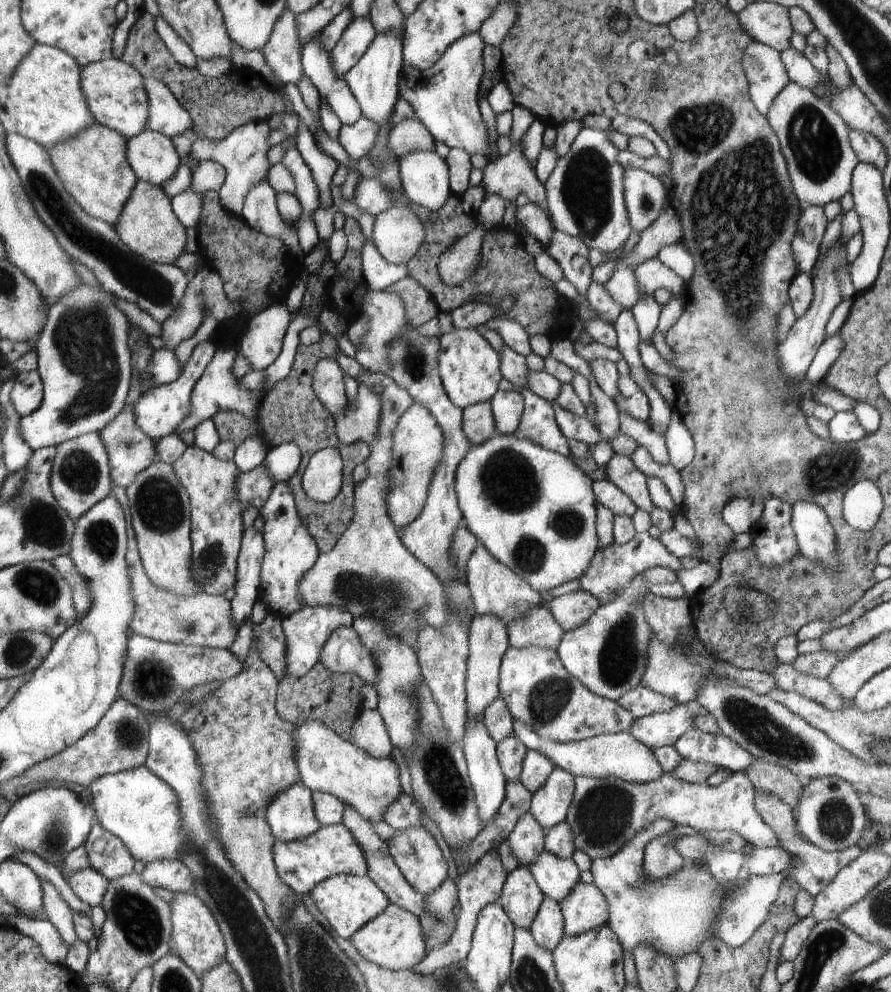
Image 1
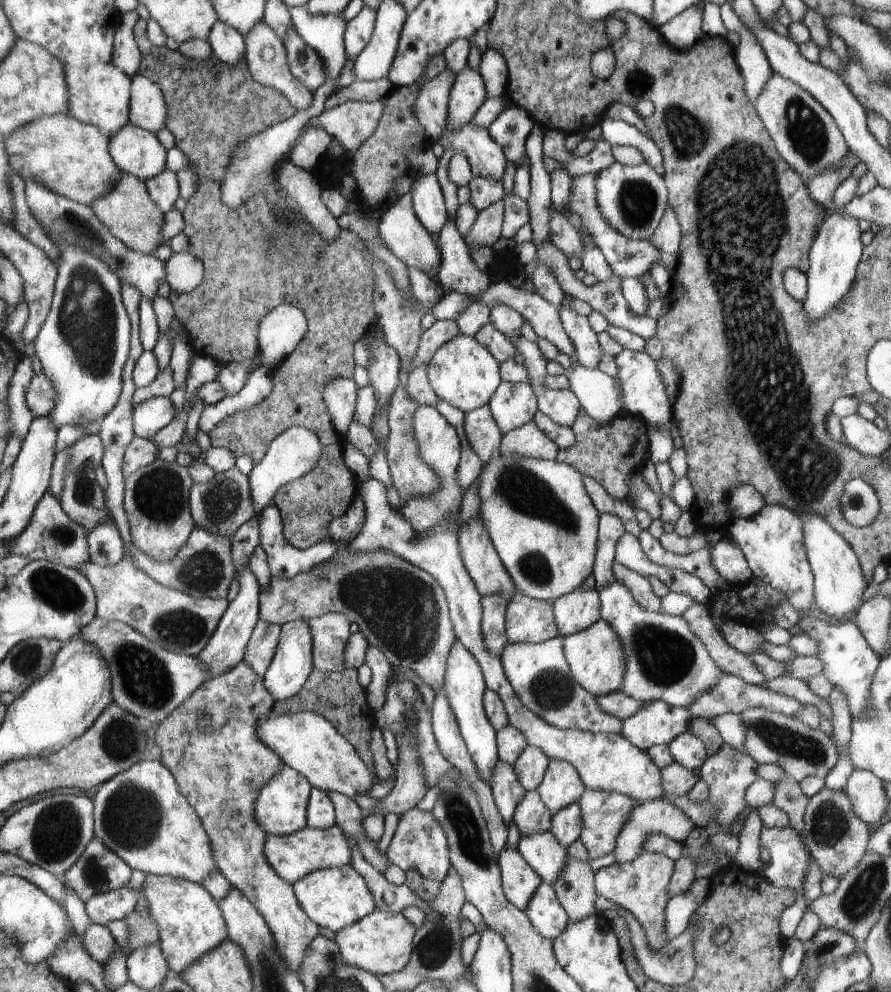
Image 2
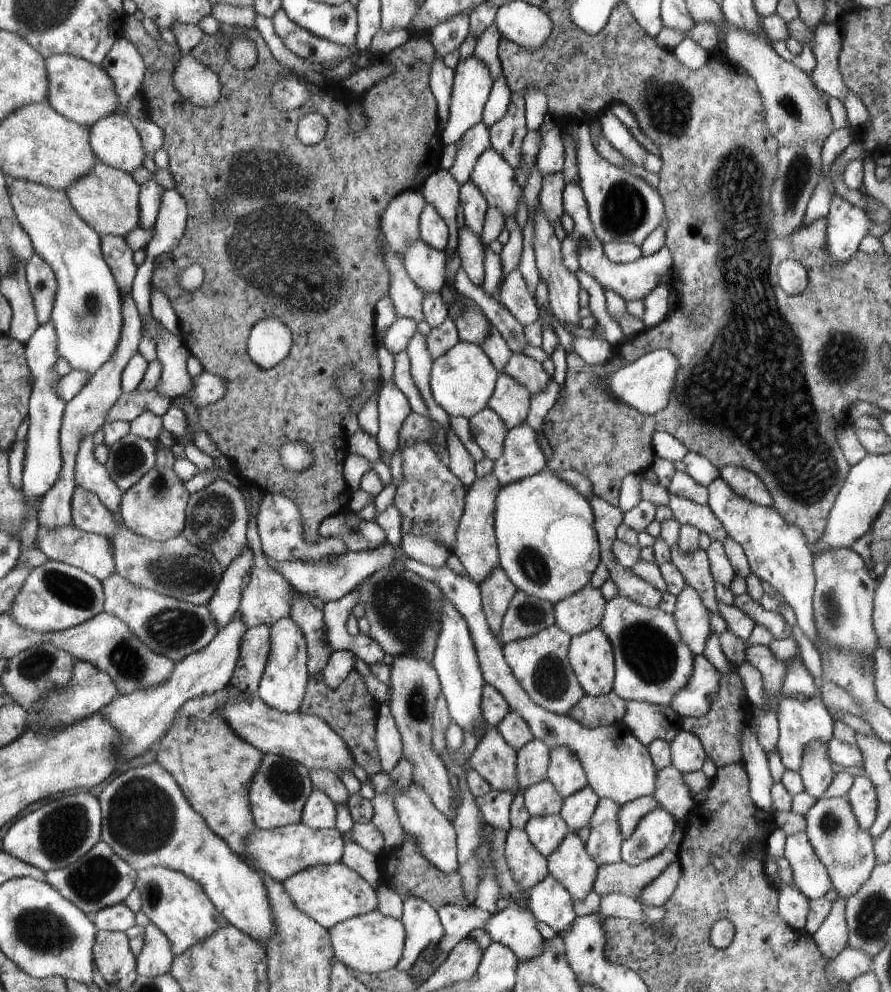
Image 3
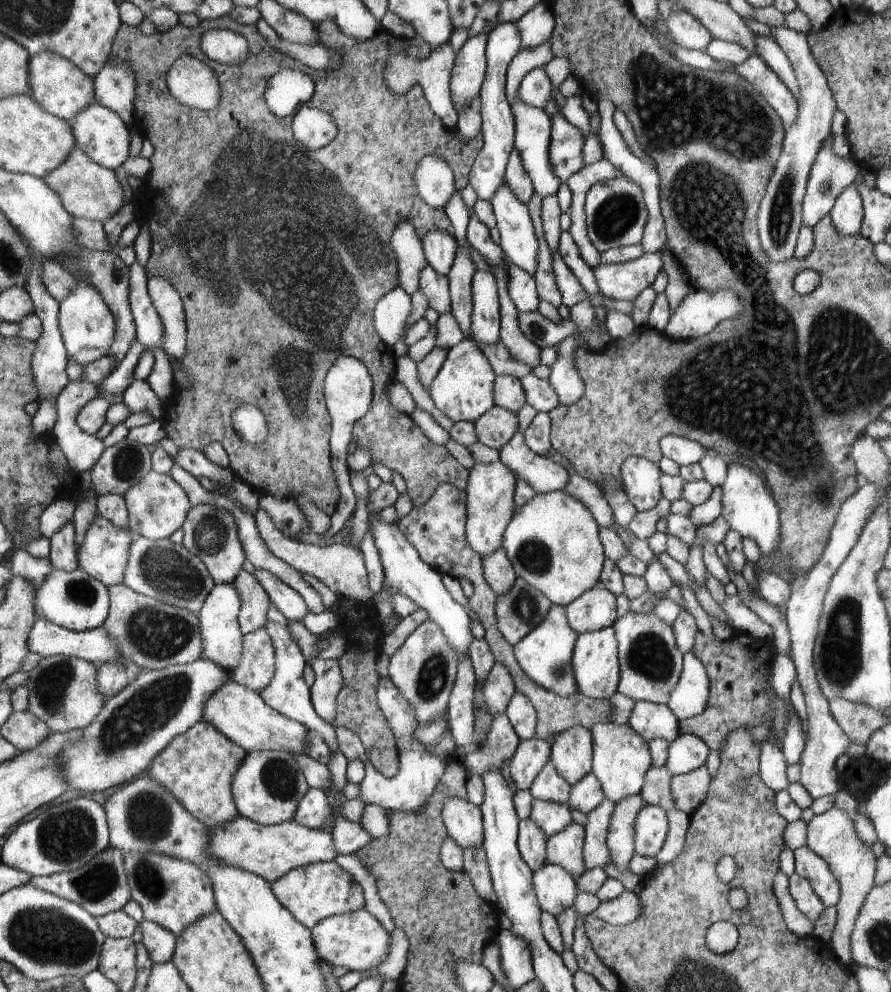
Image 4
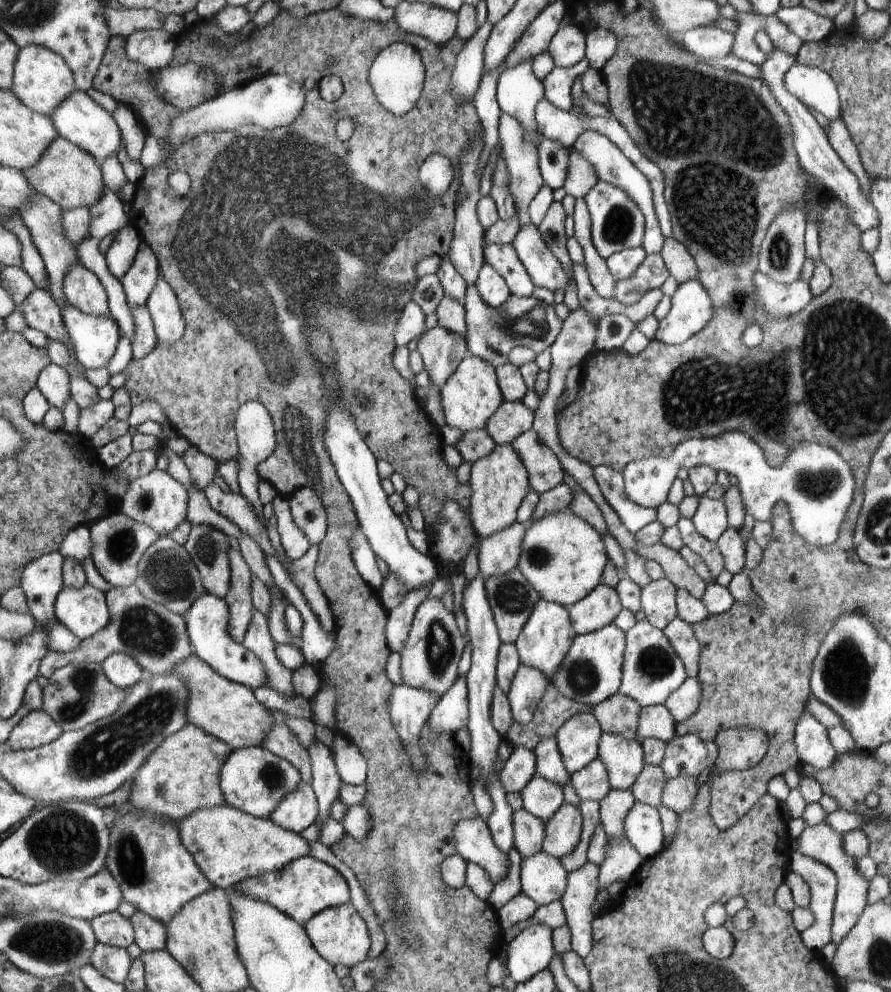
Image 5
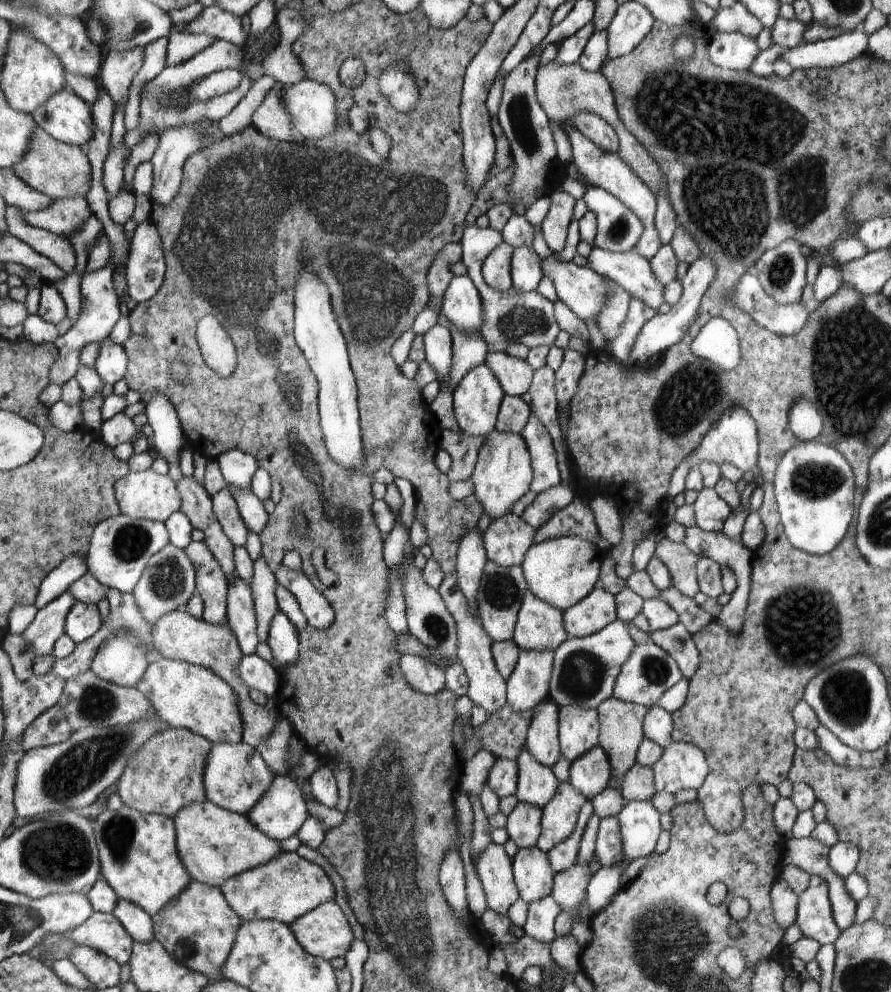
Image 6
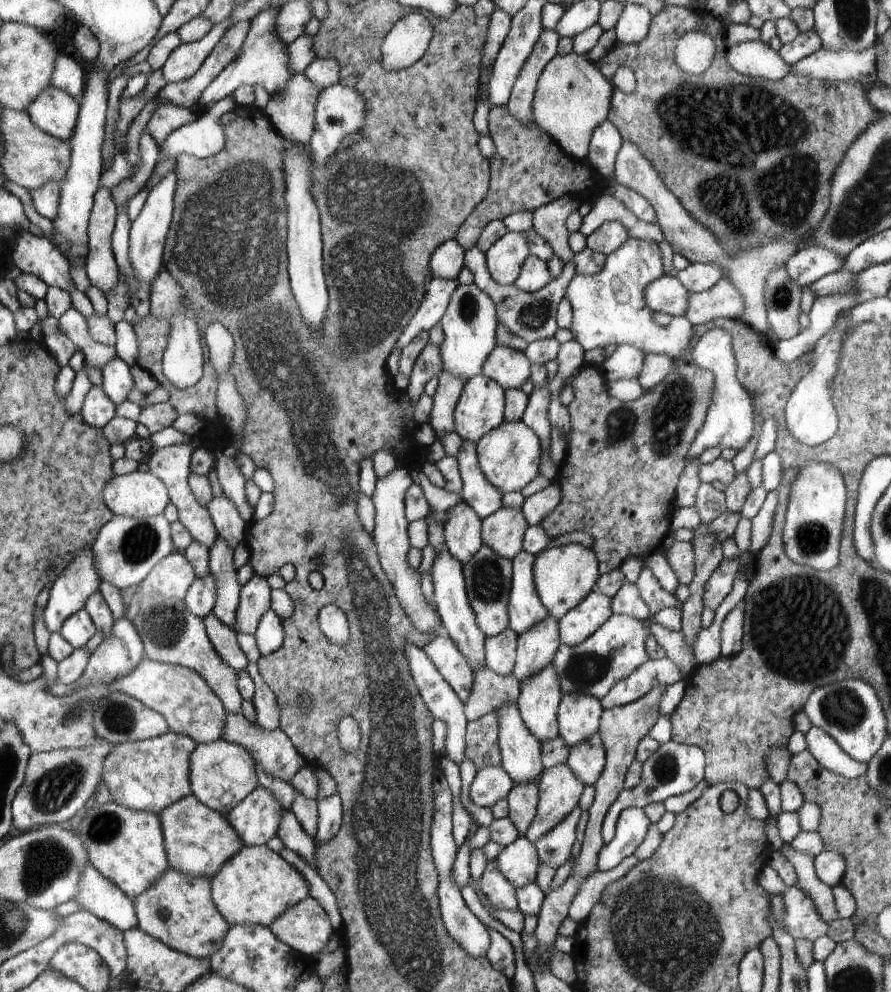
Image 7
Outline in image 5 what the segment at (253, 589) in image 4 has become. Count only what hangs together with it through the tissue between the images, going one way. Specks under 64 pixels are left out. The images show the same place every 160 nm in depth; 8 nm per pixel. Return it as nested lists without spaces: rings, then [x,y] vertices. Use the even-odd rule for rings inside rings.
[[[230,547],[227,554],[231,572],[231,587],[225,598],[229,610],[227,632],[230,638],[242,643],[254,608],[250,588],[252,572],[238,550]]]

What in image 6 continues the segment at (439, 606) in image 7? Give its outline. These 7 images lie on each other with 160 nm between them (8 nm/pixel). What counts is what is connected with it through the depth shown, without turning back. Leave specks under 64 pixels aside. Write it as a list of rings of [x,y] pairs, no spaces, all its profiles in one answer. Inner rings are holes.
[[[455,573],[445,576],[444,581],[437,589],[438,594],[444,600],[446,609],[456,622],[456,629],[458,634],[458,656],[457,661],[462,664],[462,668],[466,671],[468,676],[468,698],[474,702],[475,706],[482,708],[488,715],[498,714],[502,708],[508,706],[507,702],[507,682],[502,679],[502,676],[496,669],[491,647],[493,642],[488,637],[488,634],[478,622],[470,610],[468,610],[468,602],[464,598],[464,594],[460,592],[457,584],[457,575]]]

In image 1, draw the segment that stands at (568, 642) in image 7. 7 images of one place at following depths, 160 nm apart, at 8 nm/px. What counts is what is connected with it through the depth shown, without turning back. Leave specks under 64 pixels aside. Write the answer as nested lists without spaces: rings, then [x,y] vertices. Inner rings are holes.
[[[581,589],[554,597],[547,604],[549,612],[560,624],[564,633],[583,626],[601,606],[598,598]]]

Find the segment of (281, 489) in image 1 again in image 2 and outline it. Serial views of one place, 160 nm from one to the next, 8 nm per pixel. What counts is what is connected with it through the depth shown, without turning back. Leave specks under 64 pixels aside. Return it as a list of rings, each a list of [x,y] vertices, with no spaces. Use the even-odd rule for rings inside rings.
[[[268,504],[260,514],[258,514],[258,526],[260,541],[259,544],[266,552],[266,559],[274,578],[290,578],[311,570],[316,564],[326,562],[334,556],[337,547],[332,546],[331,542],[322,542],[308,548],[307,550],[298,550],[284,538],[284,520],[280,510],[273,504]]]

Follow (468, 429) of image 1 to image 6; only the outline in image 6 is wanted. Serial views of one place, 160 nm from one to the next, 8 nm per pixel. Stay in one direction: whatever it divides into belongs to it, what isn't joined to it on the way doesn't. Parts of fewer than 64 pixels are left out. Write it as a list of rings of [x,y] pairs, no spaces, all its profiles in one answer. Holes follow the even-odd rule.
[[[506,395],[501,403],[495,431],[520,434],[530,420],[530,405],[521,397]]]

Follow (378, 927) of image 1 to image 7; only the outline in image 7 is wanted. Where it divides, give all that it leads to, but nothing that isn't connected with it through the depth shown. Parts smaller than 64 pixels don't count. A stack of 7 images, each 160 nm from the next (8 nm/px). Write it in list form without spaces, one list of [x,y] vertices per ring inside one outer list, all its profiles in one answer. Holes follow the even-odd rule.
[[[310,896],[289,906],[267,927],[280,942],[306,957],[324,950],[335,933],[323,906]]]

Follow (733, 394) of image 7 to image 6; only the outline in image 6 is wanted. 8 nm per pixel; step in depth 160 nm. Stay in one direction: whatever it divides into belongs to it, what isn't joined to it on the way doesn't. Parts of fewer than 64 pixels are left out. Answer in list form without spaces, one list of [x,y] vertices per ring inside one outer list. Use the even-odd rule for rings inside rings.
[[[712,318],[704,324],[700,334],[694,338],[691,345],[692,353],[708,363],[716,364],[720,370],[734,370],[741,360],[739,339],[736,330],[722,318]],[[732,408],[728,410],[724,416],[716,422],[711,430],[702,438],[702,442],[694,448],[690,454],[684,456],[684,460],[690,462],[690,468],[697,468],[700,462],[714,462],[716,466],[722,464],[732,464],[734,468],[738,468],[742,474],[753,471],[752,481],[758,478],[761,473],[758,467],[759,460],[759,440],[756,426],[750,418],[750,414],[744,408]]]

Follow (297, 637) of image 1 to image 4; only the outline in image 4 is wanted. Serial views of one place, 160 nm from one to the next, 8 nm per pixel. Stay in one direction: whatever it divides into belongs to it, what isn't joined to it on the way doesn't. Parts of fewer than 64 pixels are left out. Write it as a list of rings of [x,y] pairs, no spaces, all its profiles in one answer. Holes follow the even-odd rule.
[[[270,605],[268,607],[266,624],[264,627],[272,639],[276,662],[273,679],[262,692],[259,692],[260,696],[264,699],[264,702],[276,710],[276,712],[291,718],[294,722],[303,724],[308,731],[317,732],[329,746],[329,761],[326,766],[330,771],[334,784],[337,786],[339,806],[337,807],[335,814],[336,816],[341,816],[341,806],[348,801],[341,796],[341,788],[344,788],[344,785],[347,783],[347,759],[344,757],[342,751],[340,751],[340,746],[336,739],[335,727],[332,726],[332,724],[324,722],[313,709],[311,688],[304,680],[303,670],[307,665],[305,656],[302,654],[300,647],[296,644],[296,641],[292,638],[289,629],[289,620],[276,608],[276,606]]]

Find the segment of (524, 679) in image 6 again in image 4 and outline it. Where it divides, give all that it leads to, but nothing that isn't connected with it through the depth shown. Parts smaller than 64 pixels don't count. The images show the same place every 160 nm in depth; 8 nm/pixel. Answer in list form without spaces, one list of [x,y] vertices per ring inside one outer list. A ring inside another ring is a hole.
[[[516,691],[511,696],[505,713],[520,740],[528,740],[534,737],[537,725],[537,710],[526,695]]]

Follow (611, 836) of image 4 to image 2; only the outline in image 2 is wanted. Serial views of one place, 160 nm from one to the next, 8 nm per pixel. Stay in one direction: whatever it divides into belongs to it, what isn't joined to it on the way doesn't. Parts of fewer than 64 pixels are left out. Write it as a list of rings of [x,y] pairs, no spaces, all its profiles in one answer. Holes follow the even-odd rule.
[[[652,800],[644,802],[644,804],[638,803],[634,812],[630,814],[626,826],[618,834],[615,850],[613,851],[616,854],[616,864],[626,864],[626,862],[632,862],[632,860],[638,858],[641,852],[644,851],[644,840],[652,834],[662,834],[662,836],[672,838],[676,842],[684,842],[692,828],[695,828],[695,826],[690,822],[690,818],[682,816],[682,812],[678,812],[676,806],[672,806],[664,800]]]

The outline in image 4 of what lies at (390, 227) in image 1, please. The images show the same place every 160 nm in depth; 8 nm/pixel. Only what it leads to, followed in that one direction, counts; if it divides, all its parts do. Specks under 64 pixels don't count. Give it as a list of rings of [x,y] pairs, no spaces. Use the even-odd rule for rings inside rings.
[[[426,265],[419,278],[419,289],[428,299],[429,306],[438,314],[451,313],[451,296],[449,293],[449,280],[438,274],[430,265]]]

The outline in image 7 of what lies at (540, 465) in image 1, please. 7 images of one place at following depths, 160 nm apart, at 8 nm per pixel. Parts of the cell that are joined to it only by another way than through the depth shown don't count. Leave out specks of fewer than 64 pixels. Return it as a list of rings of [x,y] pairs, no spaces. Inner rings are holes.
[[[579,543],[544,549],[536,556],[533,566],[534,584],[541,603],[547,608],[550,617],[560,620],[595,589],[596,581],[601,575],[598,563],[594,551]]]

